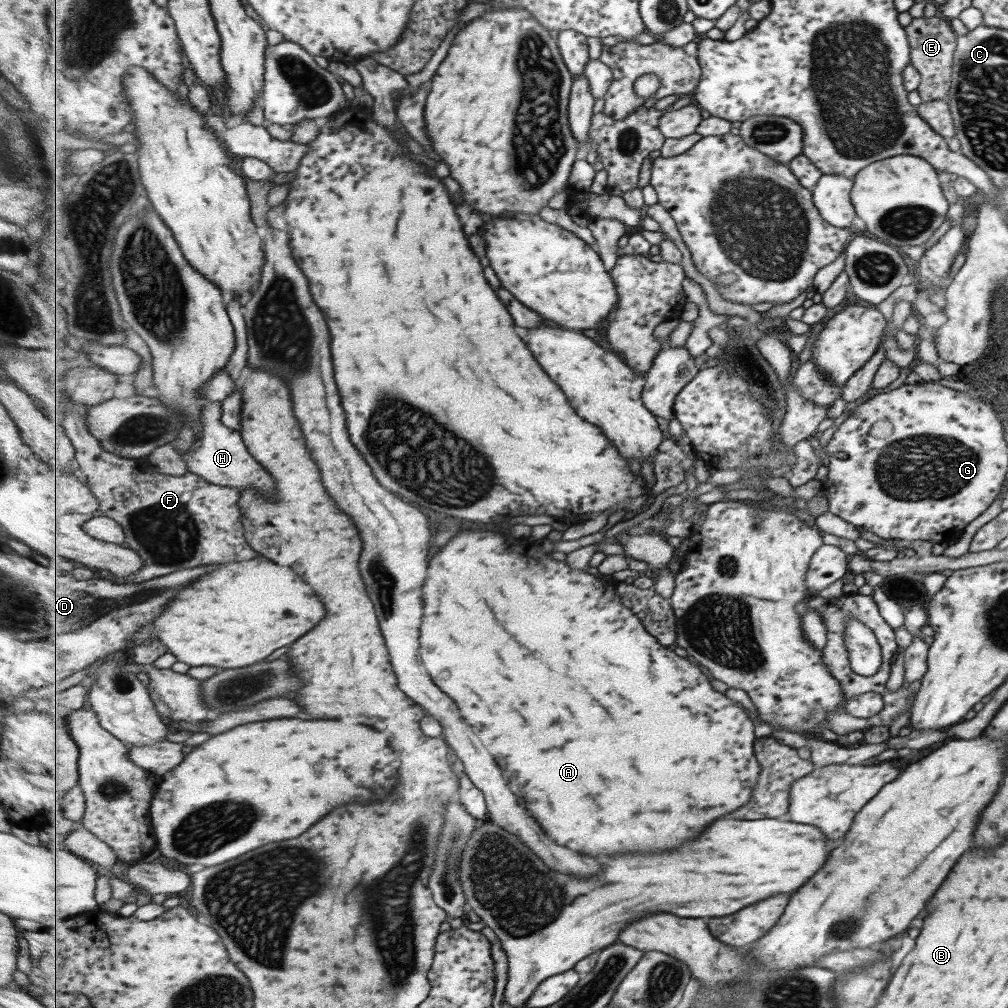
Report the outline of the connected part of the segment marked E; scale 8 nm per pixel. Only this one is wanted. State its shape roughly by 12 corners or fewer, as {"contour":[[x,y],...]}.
{"contour":[[941,16],[904,26],[922,102],[945,99],[956,34]]}

